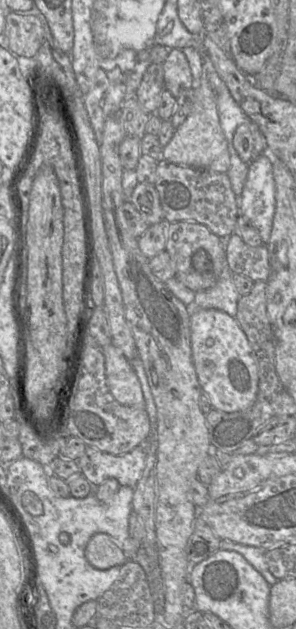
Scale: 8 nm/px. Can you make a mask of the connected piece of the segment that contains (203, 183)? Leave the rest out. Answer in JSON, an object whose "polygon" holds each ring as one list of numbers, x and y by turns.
{"polygon":[[157,160,155,188,167,223,193,221,205,225,220,238,228,238,235,230,239,215,235,196,226,173,216,173,167,161]]}

